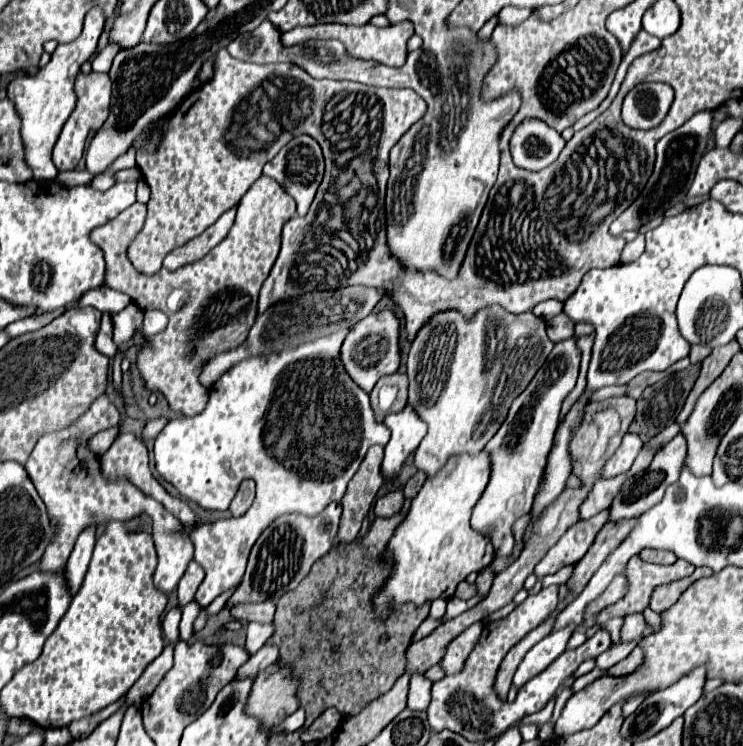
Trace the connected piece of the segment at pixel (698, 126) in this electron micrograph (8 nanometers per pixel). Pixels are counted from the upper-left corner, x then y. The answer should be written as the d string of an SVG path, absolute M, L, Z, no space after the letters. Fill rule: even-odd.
M700 111L692 119L688 119L688 123L678 127L676 131L664 135L656 143L656 165L654 165L654 171L652 171L646 187L642 189L640 197L610 225L610 233L622 235L624 231L638 231L648 221L664 215L670 207L682 203L682 199L688 193L688 187L692 185L696 167L708 149L708 141L712 135L714 135L712 111Z

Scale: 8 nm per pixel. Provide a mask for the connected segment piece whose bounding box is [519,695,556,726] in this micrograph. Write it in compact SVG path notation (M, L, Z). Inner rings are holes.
M556 695L554 697L552 697L552 699L548 702L548 705L546 705L541 711L524 717L520 721L519 726L521 726L523 724L527 724L527 723L535 723L537 725L542 725L546 722L548 722L553 713L555 697L556 697Z

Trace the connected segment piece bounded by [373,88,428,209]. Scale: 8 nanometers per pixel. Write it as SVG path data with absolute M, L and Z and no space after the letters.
M411 88L403 89L374 89L374 95L378 97L378 101L382 101L384 105L384 117L382 117L381 135L378 143L378 157L376 157L373 172L377 181L377 203L381 207L384 206L387 181L389 178L388 157L390 157L390 149L400 141L400 137L418 121L424 117L424 111L428 111L428 105L424 105L424 99L420 99L420 95Z

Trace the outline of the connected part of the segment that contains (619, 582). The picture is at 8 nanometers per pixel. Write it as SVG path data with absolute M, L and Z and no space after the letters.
M616 575L616 577L614 577L614 581L608 585L608 589L606 589L606 591L596 599L596 601L592 601L592 605L588 605L584 627L592 627L592 625L594 625L594 619L592 619L592 617L594 617L594 613L598 613L598 611L600 611L600 609L604 609L606 605L610 605L610 603L618 601L620 597L624 597L626 587L628 587L628 583L626 583L624 575Z

